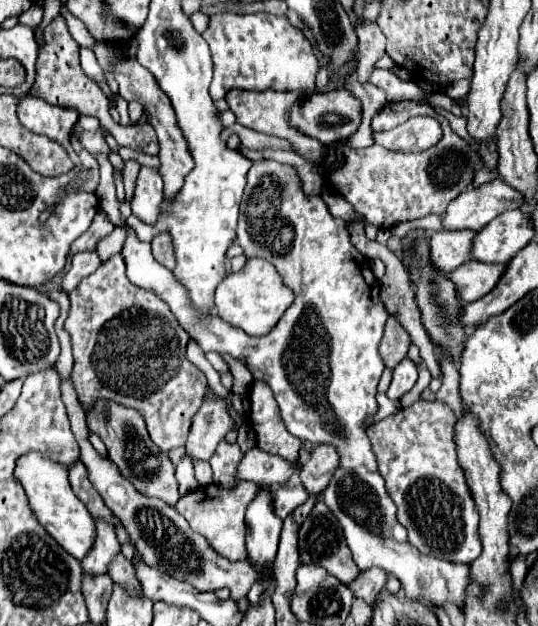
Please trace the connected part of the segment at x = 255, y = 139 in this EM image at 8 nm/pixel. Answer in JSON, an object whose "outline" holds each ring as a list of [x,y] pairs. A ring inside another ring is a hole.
{"outline":[[[238,123],[227,127],[222,131],[221,139],[226,142],[232,133],[238,133],[240,141],[248,149],[262,149],[262,147],[272,147],[272,149],[290,149],[290,145],[284,139],[270,137],[270,135],[260,135],[248,127],[240,127]]]}

